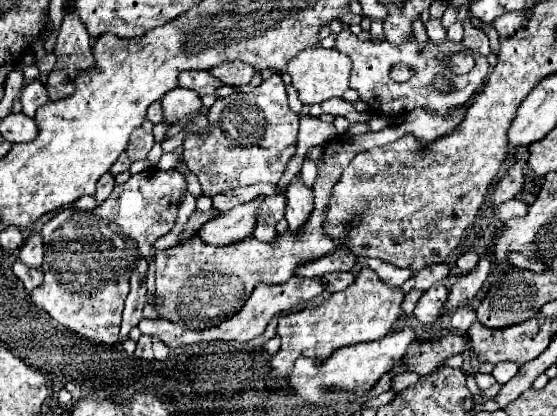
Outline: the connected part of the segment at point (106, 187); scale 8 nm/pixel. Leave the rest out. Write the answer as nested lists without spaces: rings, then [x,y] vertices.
[[[106,172],[100,180],[98,180],[98,184],[96,184],[96,202],[98,204],[102,204],[108,196],[110,196],[110,192],[112,192],[112,188],[114,188],[114,176],[110,174],[110,172]]]

